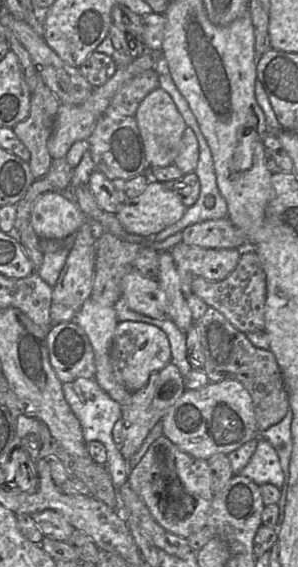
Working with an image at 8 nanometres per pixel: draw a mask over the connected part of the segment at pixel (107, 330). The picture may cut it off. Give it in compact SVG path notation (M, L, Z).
M88 298L74 317L89 338L95 361L95 380L122 407L131 400L128 391L114 376L110 351L118 319L113 306L103 306Z

